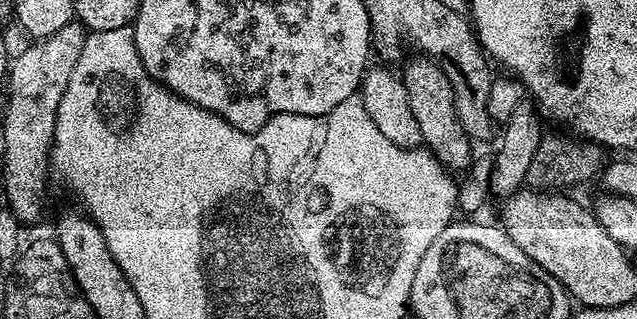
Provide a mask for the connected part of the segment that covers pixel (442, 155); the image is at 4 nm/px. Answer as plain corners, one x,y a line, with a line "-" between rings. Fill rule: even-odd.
421,54
415,57
415,60
407,62
406,69
401,69
400,75
404,82
404,90
408,90
408,106
412,106
412,118
416,118
416,123
420,126
422,144
447,170
469,169
472,163
472,141
460,126
452,82
448,82
440,66
433,60

